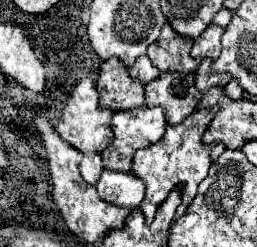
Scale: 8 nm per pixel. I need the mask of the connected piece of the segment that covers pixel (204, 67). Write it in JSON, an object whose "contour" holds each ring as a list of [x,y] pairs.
{"contour":[[[203,59],[201,65],[195,71],[195,85],[201,93],[205,93],[211,87],[221,87],[223,89],[229,83],[229,79],[231,77],[227,73],[221,73],[221,75],[211,73],[211,59]]]}

